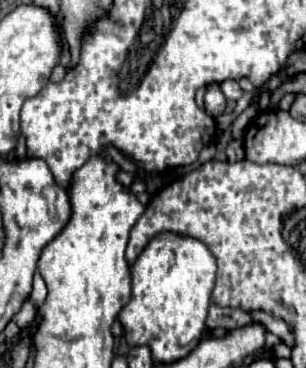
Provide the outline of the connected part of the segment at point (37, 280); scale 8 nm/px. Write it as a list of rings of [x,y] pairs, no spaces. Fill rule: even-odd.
[[[40,272],[34,274],[34,290],[32,290],[32,296],[30,298],[34,300],[36,306],[40,306],[44,302],[44,298],[46,298],[46,284],[44,284]]]

